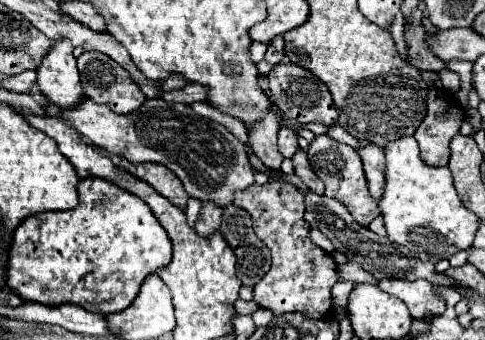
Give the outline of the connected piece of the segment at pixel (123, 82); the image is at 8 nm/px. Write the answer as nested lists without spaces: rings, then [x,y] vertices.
[[[86,51],[86,53],[82,53],[78,57],[78,71],[80,71],[80,79],[82,79],[84,93],[92,101],[112,107],[112,111],[116,111],[116,113],[126,115],[126,113],[134,111],[134,109],[138,109],[146,101],[144,93],[132,81],[130,73],[124,67],[120,67],[114,59],[110,59],[108,55],[104,55],[104,53],[98,53],[98,51]]]

